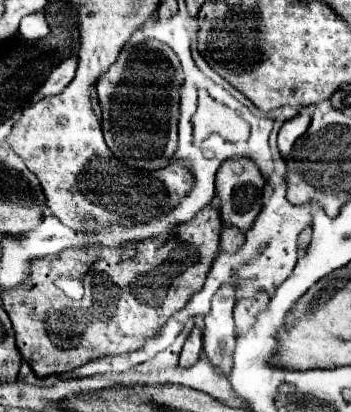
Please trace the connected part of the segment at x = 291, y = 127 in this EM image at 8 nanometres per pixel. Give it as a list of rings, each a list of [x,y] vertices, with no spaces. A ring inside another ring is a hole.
[[[300,113],[300,115],[296,115],[294,119],[290,119],[282,125],[282,129],[278,133],[278,149],[280,149],[280,155],[284,159],[290,155],[296,139],[306,133],[308,125],[310,125],[310,115],[308,113]]]

